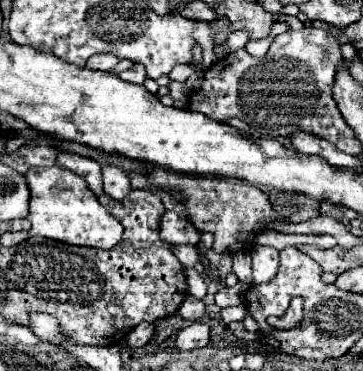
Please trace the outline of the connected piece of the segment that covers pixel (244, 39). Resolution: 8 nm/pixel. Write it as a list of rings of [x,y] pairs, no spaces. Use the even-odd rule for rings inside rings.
[[[235,31],[235,33],[227,39],[227,43],[225,43],[223,47],[227,47],[225,51],[229,53],[229,51],[233,51],[233,49],[245,47],[247,43],[249,43],[249,33],[247,33],[247,31]]]

